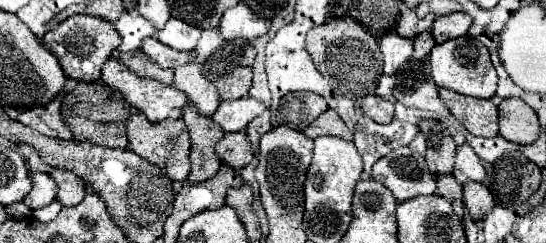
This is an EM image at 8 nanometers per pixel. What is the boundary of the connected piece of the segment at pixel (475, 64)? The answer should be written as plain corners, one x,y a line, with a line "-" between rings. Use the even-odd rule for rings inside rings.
462,35
458,39
450,39
442,45
436,45
430,53
430,67
432,67
432,79
438,87
446,87
450,91
458,91
462,95
472,95
478,99
492,99
496,93
498,75
492,67
488,49
470,35

